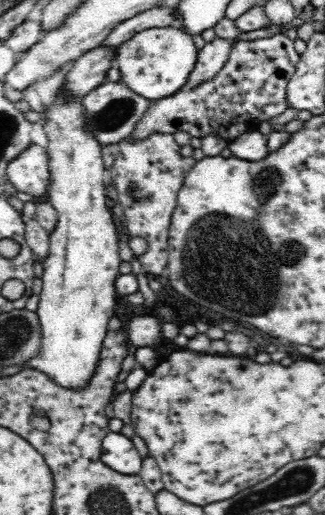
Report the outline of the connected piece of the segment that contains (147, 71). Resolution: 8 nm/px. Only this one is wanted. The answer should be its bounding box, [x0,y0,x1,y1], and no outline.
[118,27,199,100]

